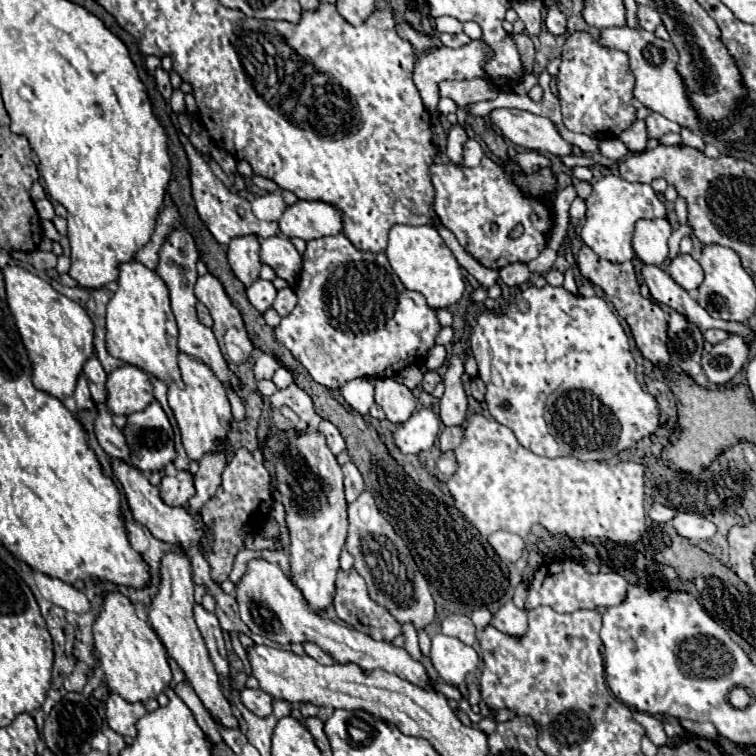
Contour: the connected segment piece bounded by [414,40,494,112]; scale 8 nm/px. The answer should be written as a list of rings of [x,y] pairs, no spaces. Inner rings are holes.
[[[472,40],[468,46],[462,46],[460,50],[452,50],[446,46],[440,46],[436,54],[418,54],[418,64],[414,70],[414,82],[422,94],[422,100],[430,112],[438,108],[438,82],[442,80],[472,80],[484,76],[486,62],[494,56],[492,48],[482,40]]]

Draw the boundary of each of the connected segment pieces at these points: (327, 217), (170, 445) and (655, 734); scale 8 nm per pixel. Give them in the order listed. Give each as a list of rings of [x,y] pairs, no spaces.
[[[300,200],[286,208],[278,228],[288,238],[322,238],[342,232],[342,214],[326,202]]]
[[[156,400],[150,402],[144,410],[130,414],[122,432],[124,432],[126,444],[130,448],[130,464],[136,466],[142,472],[158,472],[158,470],[164,470],[164,466],[170,464],[176,458],[172,424],[170,424],[166,412],[162,410],[162,406]]]
[[[632,710],[632,712],[634,712],[634,720],[644,726],[646,736],[652,740],[652,744],[664,746],[666,744],[666,732],[664,732],[662,722],[658,718],[654,718],[652,714],[646,714],[646,712],[640,712],[640,710]]]

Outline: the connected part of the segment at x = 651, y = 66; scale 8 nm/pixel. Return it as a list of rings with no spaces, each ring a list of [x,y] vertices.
[[[622,26],[622,28],[604,28],[600,32],[600,40],[598,42],[604,48],[626,52],[626,56],[628,56],[628,68],[630,68],[630,72],[636,78],[632,94],[648,110],[658,112],[658,114],[666,116],[668,120],[674,120],[680,126],[686,126],[686,128],[690,128],[694,132],[700,132],[700,130],[706,128],[702,124],[702,120],[698,118],[698,114],[692,110],[692,106],[688,102],[688,96],[684,94],[684,84],[680,82],[680,74],[676,74],[676,48],[672,46],[672,42],[660,40],[652,32],[646,32],[642,28],[632,30],[628,26]]]

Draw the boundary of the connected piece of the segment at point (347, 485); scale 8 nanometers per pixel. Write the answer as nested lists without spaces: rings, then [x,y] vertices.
[[[352,462],[342,464],[342,474],[344,474],[344,492],[346,492],[346,502],[354,502],[360,492],[364,490],[364,482],[362,482],[362,474],[358,472],[358,468]]]

